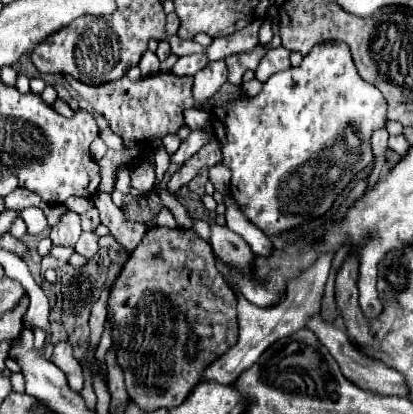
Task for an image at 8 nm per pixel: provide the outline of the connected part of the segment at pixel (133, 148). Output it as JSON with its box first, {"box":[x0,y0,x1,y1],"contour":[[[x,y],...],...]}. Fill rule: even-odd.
{"box":[65,73,195,193],"contour":[[[155,73],[149,77],[143,77],[139,81],[129,81],[127,77],[117,79],[115,83],[103,83],[99,87],[91,87],[85,83],[79,83],[77,79],[71,79],[71,75],[65,75],[69,85],[87,101],[95,111],[99,111],[109,127],[123,137],[127,149],[125,153],[117,151],[107,151],[101,161],[97,161],[99,171],[101,171],[101,185],[99,191],[111,193],[115,185],[115,171],[121,165],[131,165],[143,149],[149,145],[151,139],[163,139],[167,133],[177,133],[179,127],[183,125],[183,111],[189,107],[195,107],[191,87],[193,87],[193,77],[177,77],[173,73]]]}

